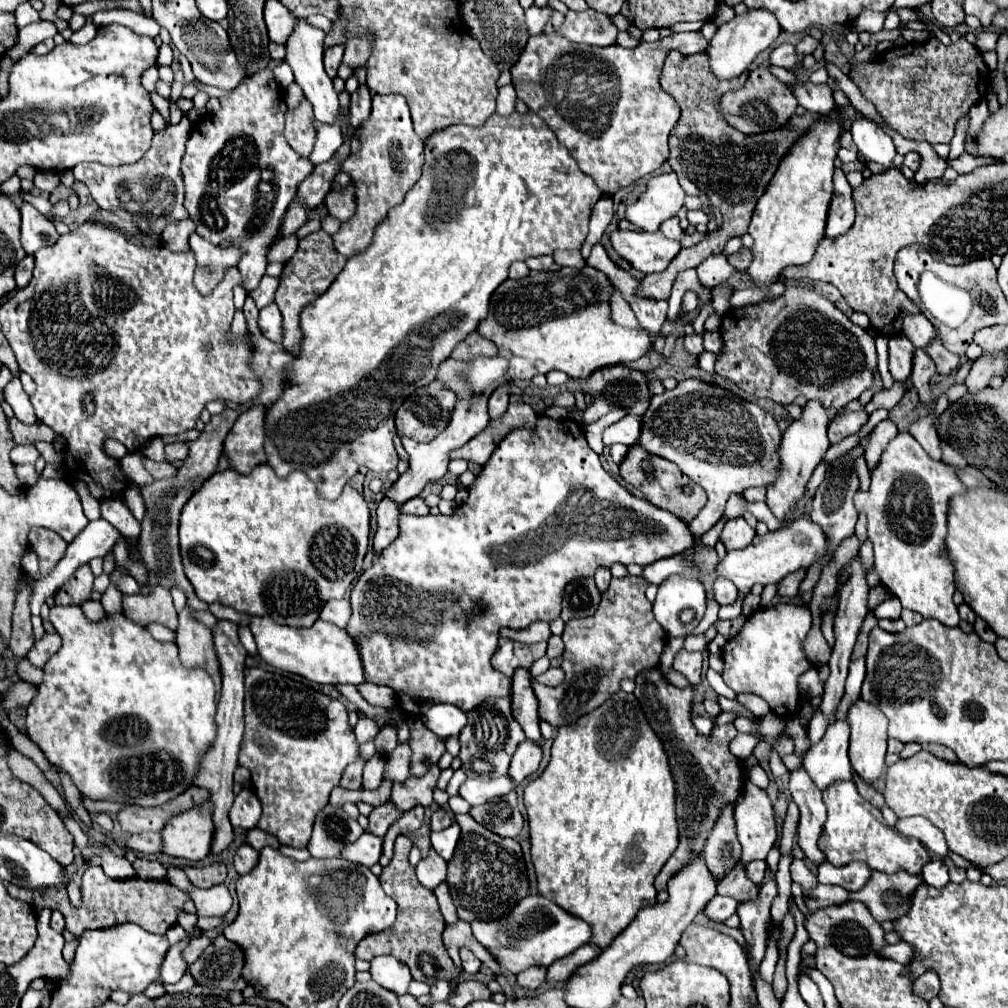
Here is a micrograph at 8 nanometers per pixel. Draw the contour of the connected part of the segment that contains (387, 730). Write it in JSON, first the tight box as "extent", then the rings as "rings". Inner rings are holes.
{"extent":[374,725,397,755],"rings":[[[386,725],[374,739],[377,752],[388,755],[397,746],[397,730],[395,726]]]}

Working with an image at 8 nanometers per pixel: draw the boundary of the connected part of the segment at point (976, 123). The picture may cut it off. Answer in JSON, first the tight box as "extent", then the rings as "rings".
{"extent":[965,99,989,145],"rings":[[[983,99],[983,101],[979,101],[979,103],[975,103],[971,109],[969,109],[969,115],[971,115],[971,125],[969,125],[969,133],[967,133],[967,141],[965,141],[965,145],[969,145],[969,143],[973,143],[973,139],[971,139],[971,135],[983,125],[983,121],[987,119],[987,115],[989,115],[989,109],[987,109],[987,101]]]}

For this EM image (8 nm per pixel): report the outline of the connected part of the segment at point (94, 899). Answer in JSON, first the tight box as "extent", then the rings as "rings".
{"extent":[7,867,191,935],"rings":[[[87,867],[81,881],[81,907],[71,905],[67,889],[21,889],[17,885],[7,887],[9,895],[15,899],[23,899],[32,903],[33,908],[39,912],[41,909],[59,909],[65,915],[65,931],[71,931],[75,935],[81,935],[87,929],[107,929],[121,923],[137,923],[149,933],[165,935],[165,931],[177,923],[179,913],[183,911],[183,905],[191,899],[189,893],[177,889],[167,879],[161,881],[143,881],[139,877],[131,879],[109,879],[101,867]]]}

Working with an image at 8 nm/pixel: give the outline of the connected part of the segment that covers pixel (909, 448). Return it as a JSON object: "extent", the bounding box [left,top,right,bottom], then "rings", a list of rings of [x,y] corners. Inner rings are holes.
{"extent":[855,433,965,627],"rings":[[[897,433],[885,447],[879,463],[871,469],[871,489],[855,493],[857,513],[867,517],[867,535],[875,549],[875,567],[881,583],[901,601],[905,609],[921,613],[925,619],[933,617],[947,627],[959,625],[957,605],[953,603],[955,581],[953,565],[947,559],[945,535],[947,535],[947,503],[953,495],[965,491],[965,485],[957,479],[955,471],[943,461],[933,461],[925,449],[909,435]]]}

